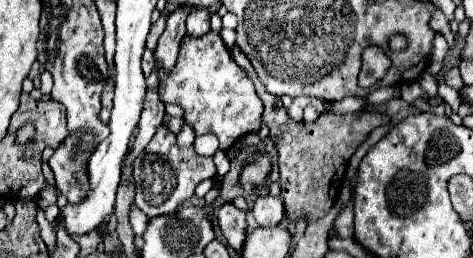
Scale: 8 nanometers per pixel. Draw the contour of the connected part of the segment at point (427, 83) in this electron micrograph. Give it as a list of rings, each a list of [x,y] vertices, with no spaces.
[[[424,72],[422,74],[422,78],[420,78],[420,86],[422,86],[422,90],[428,94],[428,96],[436,96],[436,88],[438,88],[438,82],[436,82],[436,78],[432,76],[432,74],[428,74],[428,72]]]

